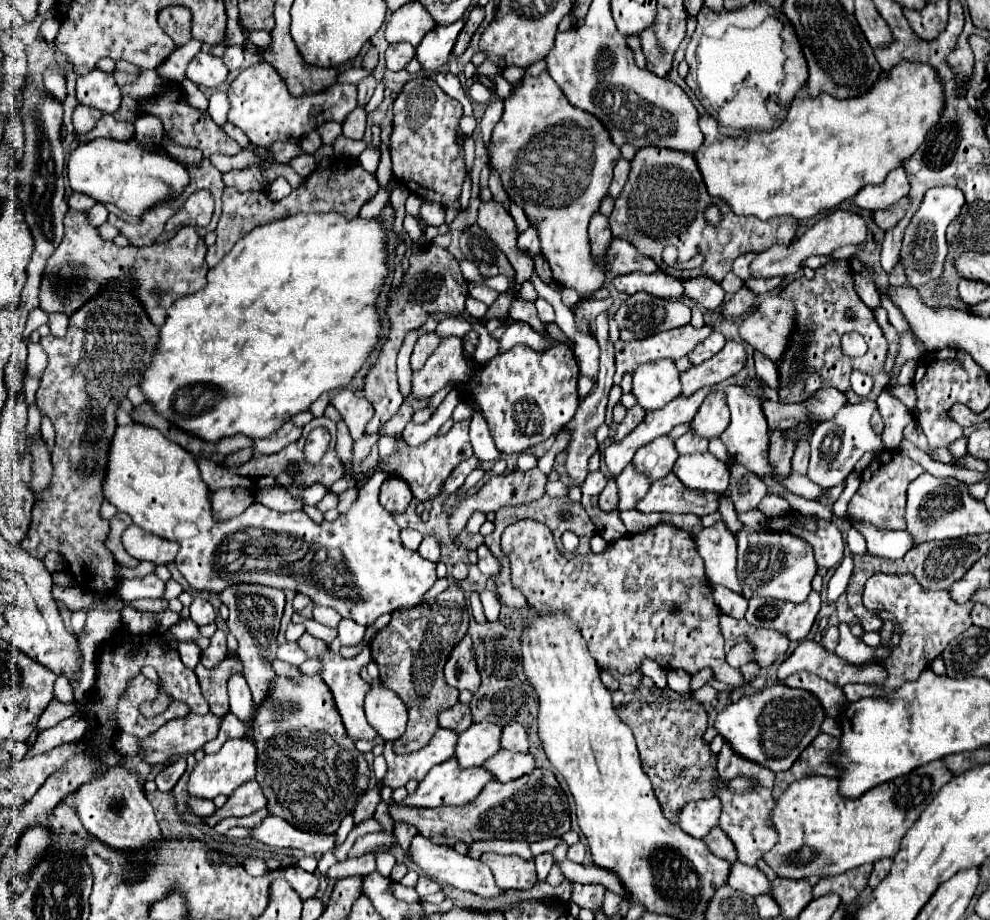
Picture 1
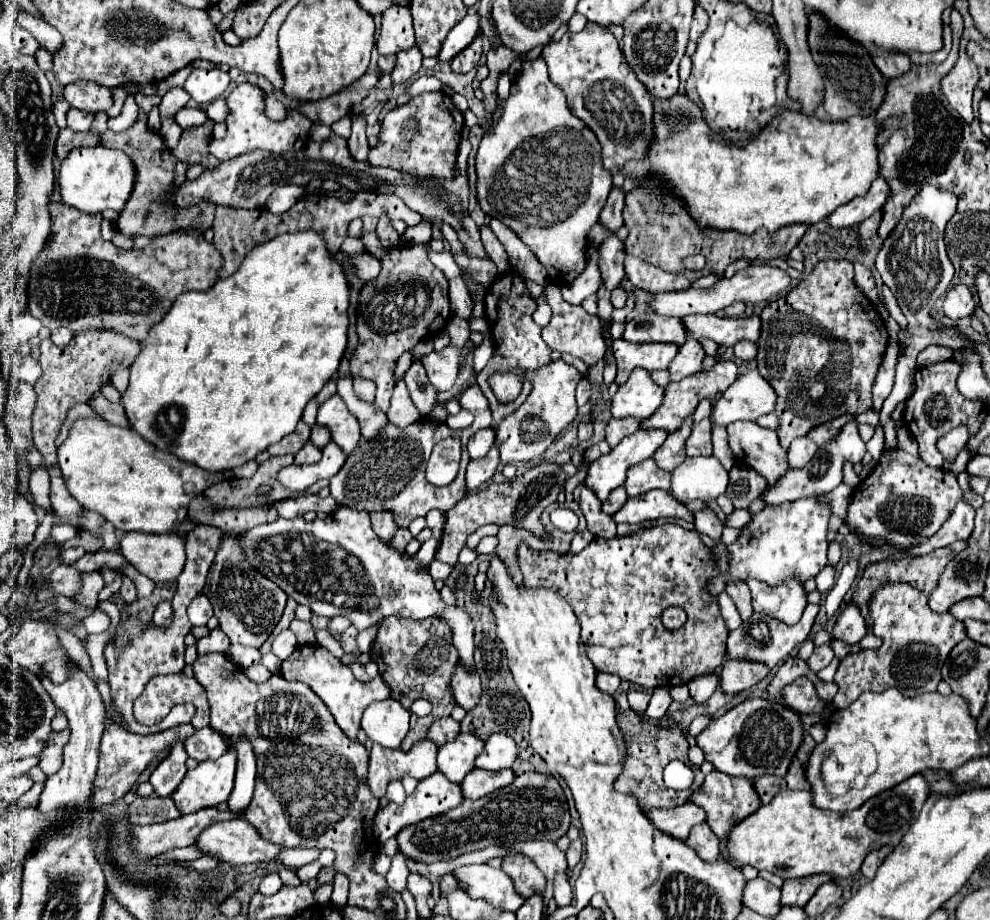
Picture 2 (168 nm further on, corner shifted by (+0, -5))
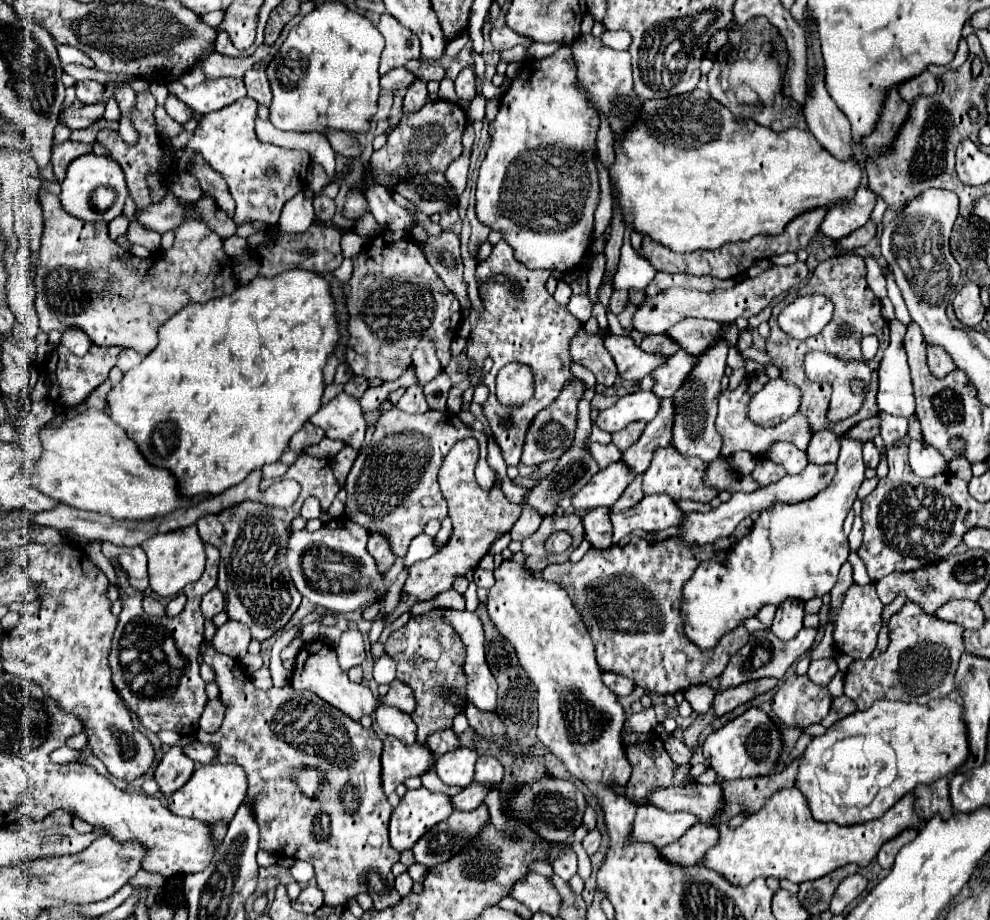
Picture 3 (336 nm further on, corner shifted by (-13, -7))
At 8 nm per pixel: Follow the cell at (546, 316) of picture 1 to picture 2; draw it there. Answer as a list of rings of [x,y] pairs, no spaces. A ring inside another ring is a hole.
[[[555,284],[545,286],[545,298],[547,298],[547,304],[553,308],[553,318],[543,328],[543,340],[547,342],[547,346],[557,352],[569,352],[569,354],[581,358],[589,368],[593,368],[605,356],[605,340],[601,338],[601,332],[599,332],[601,330],[599,318],[587,314],[581,306],[567,304],[561,298],[559,286],[555,286]]]

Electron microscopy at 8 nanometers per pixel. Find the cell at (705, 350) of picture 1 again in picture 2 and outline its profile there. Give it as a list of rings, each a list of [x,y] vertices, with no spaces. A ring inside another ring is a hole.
[[[687,338],[687,342],[679,348],[677,356],[673,358],[671,366],[667,366],[669,382],[679,382],[679,380],[699,372],[703,366],[703,358],[705,358],[703,346],[699,342],[695,342],[693,338]]]

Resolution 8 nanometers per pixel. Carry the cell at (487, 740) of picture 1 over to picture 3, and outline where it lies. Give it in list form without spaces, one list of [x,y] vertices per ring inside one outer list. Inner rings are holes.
[[[456,748],[436,760],[436,774],[446,786],[464,788],[474,780],[474,764],[478,752],[470,748]]]

